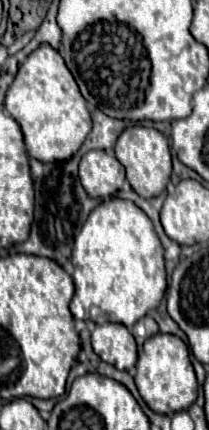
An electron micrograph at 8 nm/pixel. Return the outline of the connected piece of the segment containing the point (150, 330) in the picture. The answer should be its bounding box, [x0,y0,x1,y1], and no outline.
[131,316,159,350]

